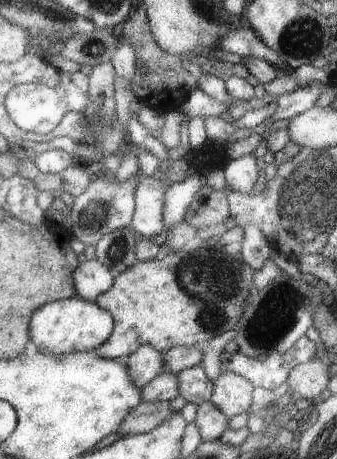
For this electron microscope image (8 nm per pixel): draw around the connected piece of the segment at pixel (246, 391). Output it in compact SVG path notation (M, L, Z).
M220 372L212 382L208 401L227 418L246 412L254 386L233 372Z

